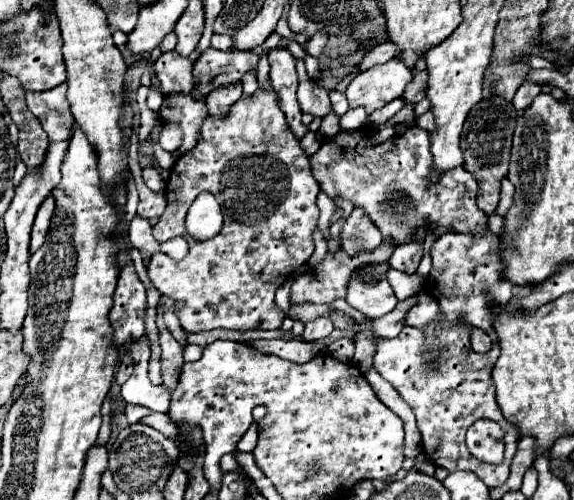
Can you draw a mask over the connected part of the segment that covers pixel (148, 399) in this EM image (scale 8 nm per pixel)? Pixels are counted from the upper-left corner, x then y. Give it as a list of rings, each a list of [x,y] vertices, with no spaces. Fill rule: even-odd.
[[[146,339],[134,343],[132,347],[134,359],[134,373],[122,385],[122,397],[126,403],[148,407],[150,411],[166,413],[170,405],[170,393],[162,385],[152,385],[148,379],[148,359],[150,359],[150,345]]]

